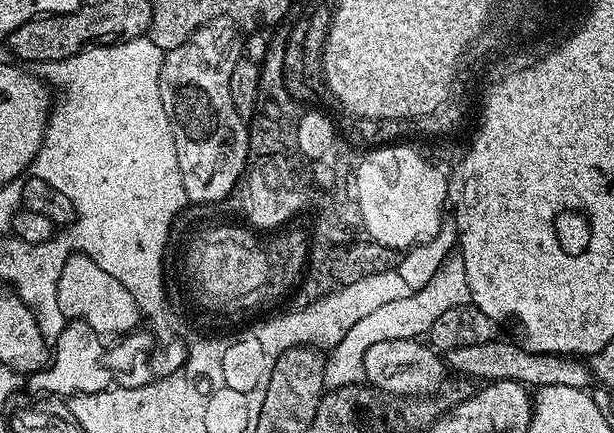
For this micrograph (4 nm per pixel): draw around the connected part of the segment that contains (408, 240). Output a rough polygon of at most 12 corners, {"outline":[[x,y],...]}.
{"outline":[[407,144],[361,166],[368,237],[432,240],[449,180]]}

